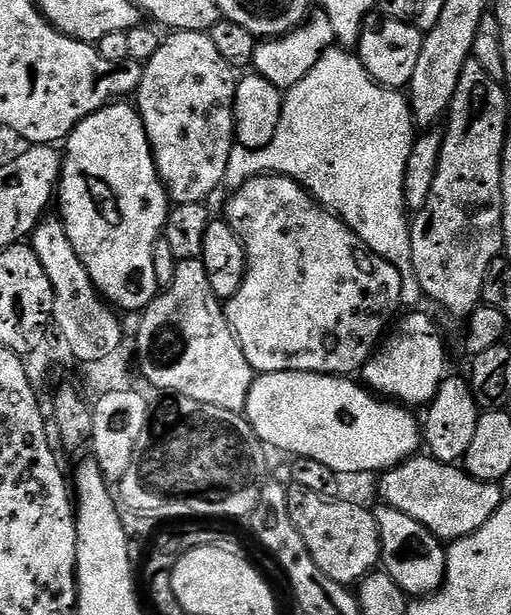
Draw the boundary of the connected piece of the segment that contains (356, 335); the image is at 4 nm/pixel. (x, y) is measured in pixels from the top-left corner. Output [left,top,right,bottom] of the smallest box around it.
[225,174,404,376]

